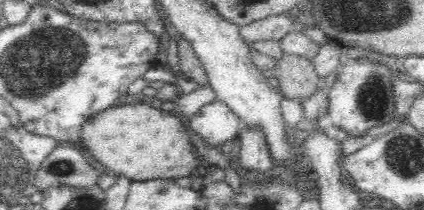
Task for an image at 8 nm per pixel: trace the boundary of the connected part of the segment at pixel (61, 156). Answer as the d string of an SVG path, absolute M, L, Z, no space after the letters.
M59 143L37 169L36 185L40 191L52 185L90 185L97 183L96 171L90 167L86 153L80 153L76 147L66 147Z

